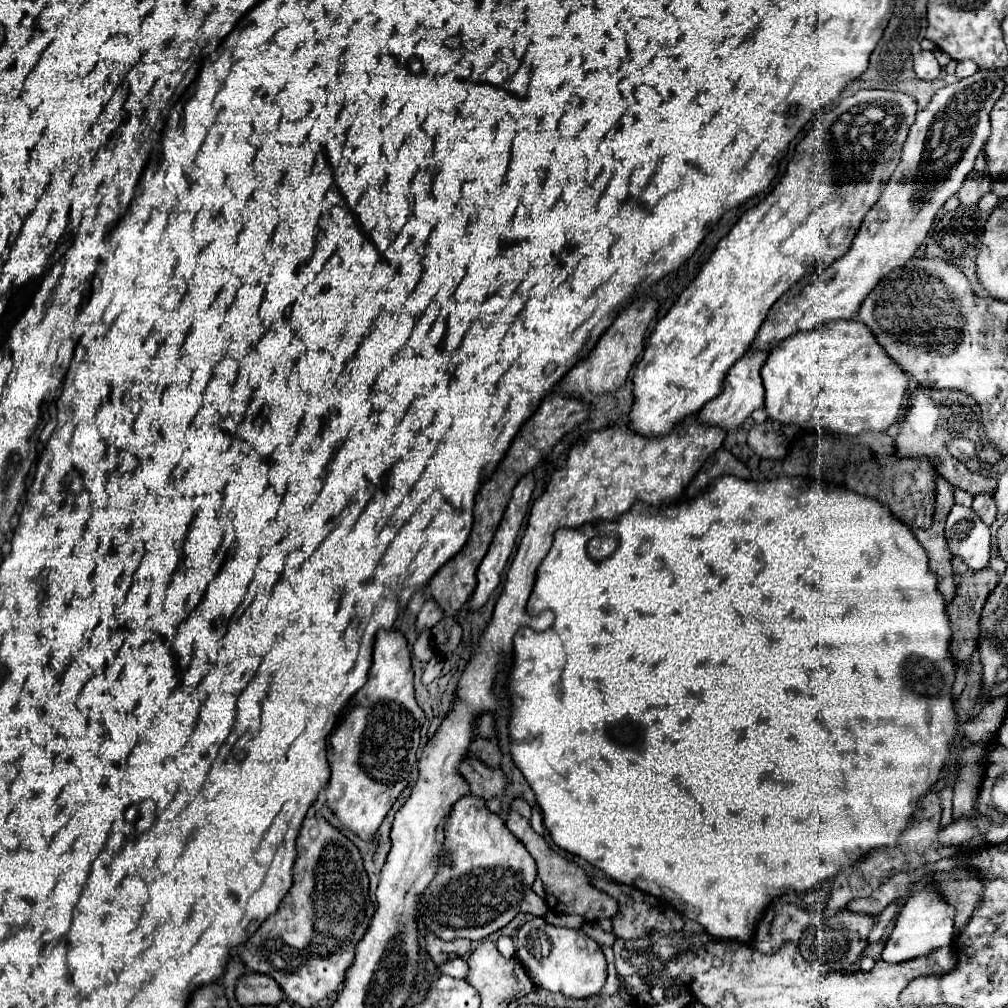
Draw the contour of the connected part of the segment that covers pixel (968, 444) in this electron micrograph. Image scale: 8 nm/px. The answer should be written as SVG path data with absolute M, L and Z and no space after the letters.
M957 438L957 440L947 442L947 448L949 448L951 454L955 454L955 458L959 458L961 462L965 462L971 470L977 470L977 468L991 468L991 466L993 466L993 464L983 462L983 460L977 456L977 450L975 450L975 446L973 446L971 440Z

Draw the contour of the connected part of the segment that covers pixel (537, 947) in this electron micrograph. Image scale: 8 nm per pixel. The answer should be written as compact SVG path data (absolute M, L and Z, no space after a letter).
M531 918L517 934L517 958L523 962L535 986L549 992L561 992L569 998L589 998L603 990L607 980L607 962L601 946L583 930L571 930L549 924L545 918Z

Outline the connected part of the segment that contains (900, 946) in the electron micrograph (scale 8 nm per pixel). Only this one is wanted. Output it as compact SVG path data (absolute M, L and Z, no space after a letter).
M923 886L919 892L915 892L907 904L903 906L903 910L899 912L899 918L895 922L895 928L883 948L881 958L885 962L897 964L897 962L905 962L923 954L929 954L931 950L939 948L939 946L949 946L951 938L953 938L953 918L955 918L955 908L947 906L947 902L943 902L943 898L939 900L939 890L931 890L931 886Z

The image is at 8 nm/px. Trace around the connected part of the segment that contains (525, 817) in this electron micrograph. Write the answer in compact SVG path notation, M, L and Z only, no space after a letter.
M517 798L513 800L511 804L511 812L509 812L509 830L525 844L525 848L529 850L529 854L535 858L537 862L537 868L539 868L539 878L543 880L545 884L545 892L547 892L547 906L549 910L557 912L557 914L577 914L581 918L585 918L587 922L595 922L595 920L601 920L601 918L613 918L617 912L619 912L619 902L615 902L615 898L611 898L609 894L605 894L603 890L595 888L587 876L587 872L575 864L575 862L569 862L565 856L557 854L555 850L549 848L547 840L543 836L539 836L531 824L529 824L529 814L531 814L531 808L525 800Z

